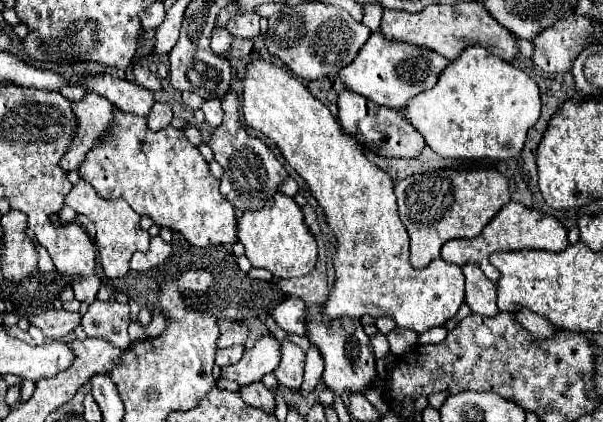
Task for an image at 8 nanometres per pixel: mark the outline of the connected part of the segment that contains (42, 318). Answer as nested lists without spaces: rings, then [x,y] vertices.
[[[47,310],[35,316],[27,316],[27,320],[31,326],[41,328],[47,338],[63,340],[79,324],[79,314],[67,310]]]

